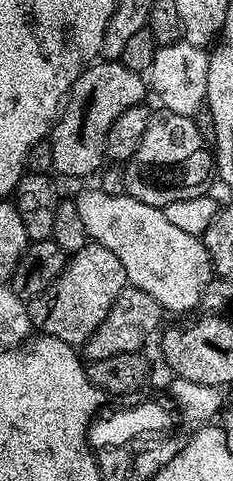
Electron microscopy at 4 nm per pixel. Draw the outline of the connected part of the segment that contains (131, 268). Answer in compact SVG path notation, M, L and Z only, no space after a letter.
M98 189L83 191L74 200L77 211L81 213L81 221L85 221L88 240L105 245L121 261L125 269L125 277L130 286L141 289L162 305L164 312L189 311L198 303L204 302L205 296L213 282L213 264L211 253L206 243L197 235L184 233L176 229L165 218L163 208L145 205L145 201L137 201L129 194L114 195Z

